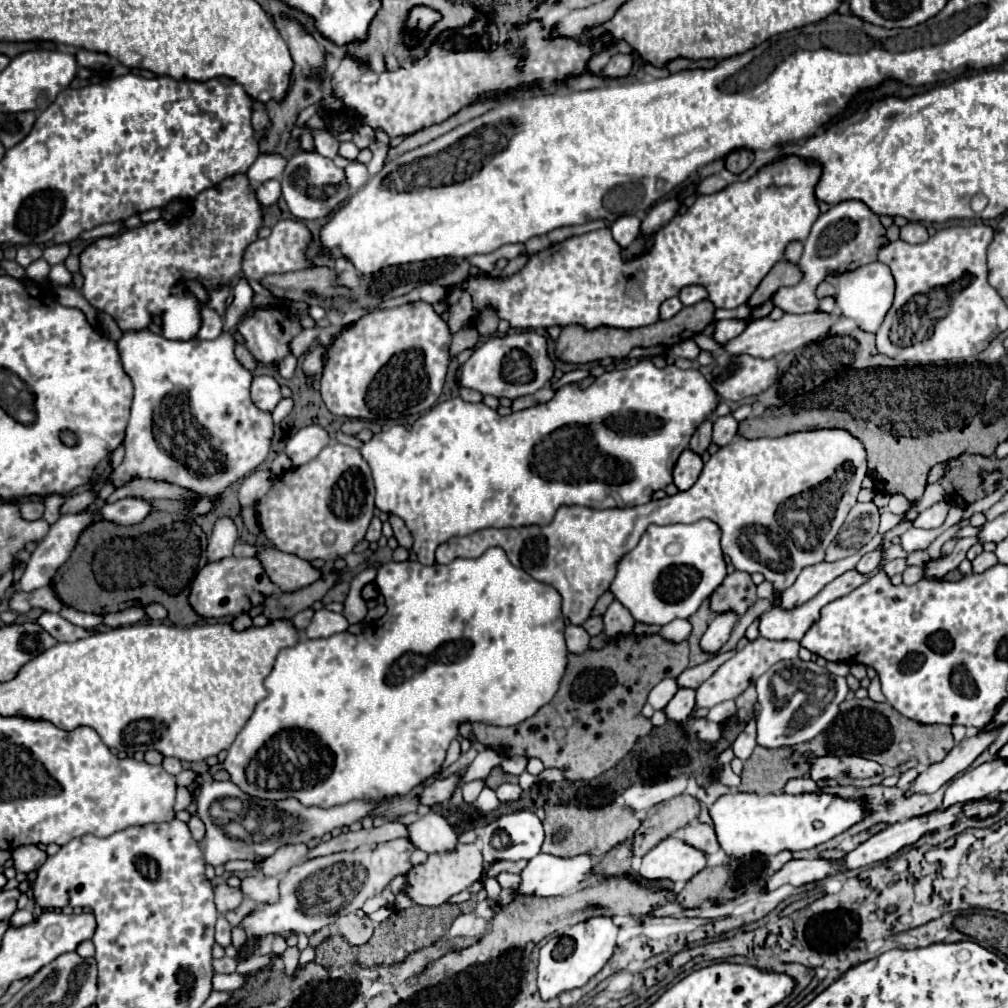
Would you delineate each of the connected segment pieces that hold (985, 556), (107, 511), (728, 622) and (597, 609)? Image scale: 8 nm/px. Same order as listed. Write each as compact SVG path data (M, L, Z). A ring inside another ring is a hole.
M982 552L980 556L976 556L976 558L974 558L972 568L974 568L974 572L984 572L984 570L992 568L994 564L998 564L996 554L994 554L994 552Z
M128 497L114 504L104 504L102 508L102 514L106 520L122 526L140 524L148 516L148 512L150 512L150 504L138 497Z
M726 612L726 616L716 616L708 630L704 632L702 640L700 640L700 648L702 652L708 652L708 654L716 654L730 638L730 632L732 632L732 626L736 624L736 616L730 616L730 612Z
M609 590L606 591L596 602L591 612L591 615L592 616L603 615L613 600L614 600L613 594Z

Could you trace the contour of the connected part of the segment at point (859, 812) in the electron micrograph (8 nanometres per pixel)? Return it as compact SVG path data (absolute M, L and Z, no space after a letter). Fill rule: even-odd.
M732 792L720 796L710 808L716 838L720 848L730 858L742 858L746 854L772 856L782 850L808 850L814 848L844 830L860 822L866 816L864 800L844 800L832 794L754 794Z

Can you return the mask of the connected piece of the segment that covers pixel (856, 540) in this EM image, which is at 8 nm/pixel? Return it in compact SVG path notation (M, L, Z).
M858 502L850 510L836 540L828 546L826 562L834 562L858 552L864 544L868 544L876 536L878 522L880 522L878 506L874 502Z

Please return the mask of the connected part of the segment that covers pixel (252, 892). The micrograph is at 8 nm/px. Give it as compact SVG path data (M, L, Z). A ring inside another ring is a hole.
M246 876L240 880L242 892L256 904L278 900L278 880L268 876Z

